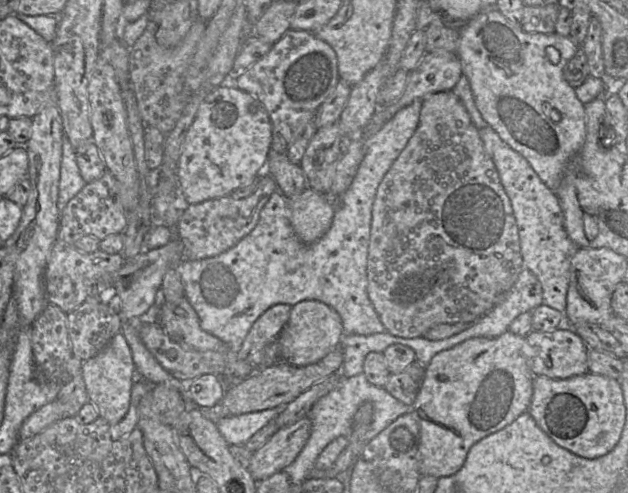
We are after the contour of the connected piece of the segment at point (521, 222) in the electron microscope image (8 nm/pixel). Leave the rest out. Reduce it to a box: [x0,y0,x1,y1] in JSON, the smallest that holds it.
[478,126,577,332]

